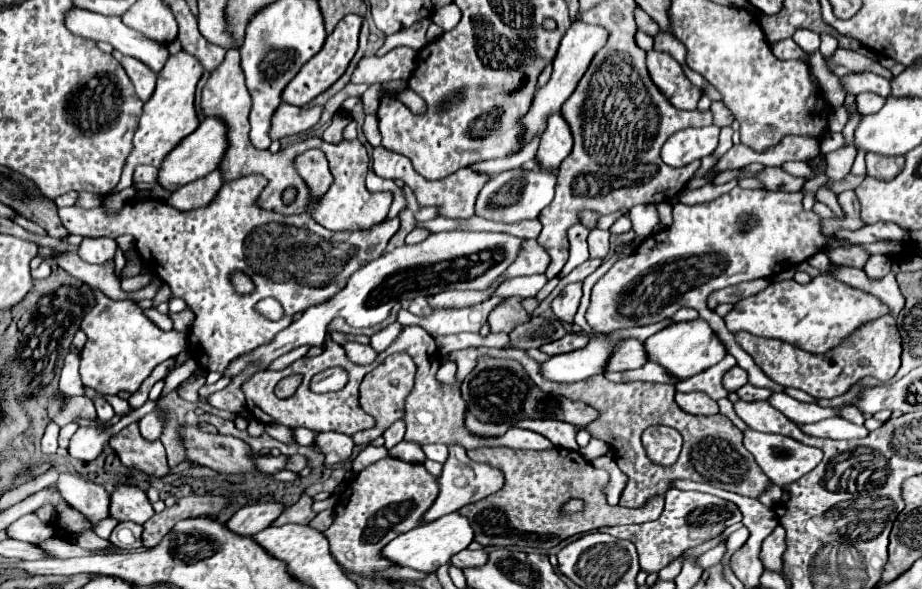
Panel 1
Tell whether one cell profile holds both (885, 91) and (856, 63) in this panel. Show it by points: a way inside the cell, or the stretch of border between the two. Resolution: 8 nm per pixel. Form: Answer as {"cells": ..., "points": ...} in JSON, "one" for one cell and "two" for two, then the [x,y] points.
{"cells":"two","points":[[840,78],[846,77],[847,75],[869,72],[881,76],[882,78],[888,79],[891,82]]}

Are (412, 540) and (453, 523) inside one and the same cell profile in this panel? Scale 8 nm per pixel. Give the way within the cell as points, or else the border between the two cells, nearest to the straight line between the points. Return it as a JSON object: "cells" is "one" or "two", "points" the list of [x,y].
{"cells":"one","points":[[434,540]]}

